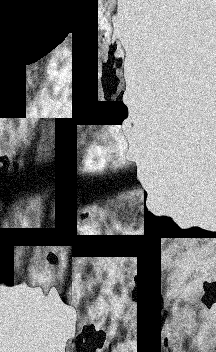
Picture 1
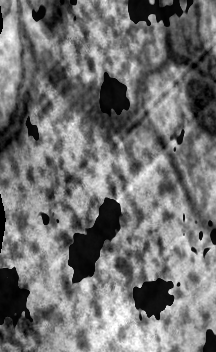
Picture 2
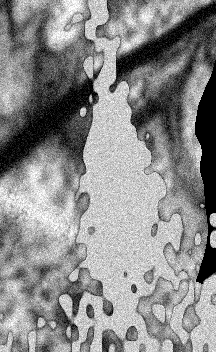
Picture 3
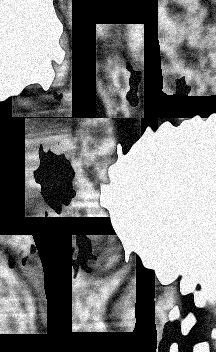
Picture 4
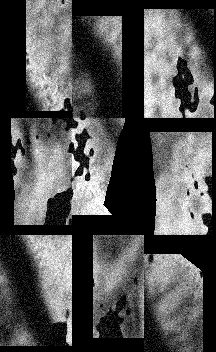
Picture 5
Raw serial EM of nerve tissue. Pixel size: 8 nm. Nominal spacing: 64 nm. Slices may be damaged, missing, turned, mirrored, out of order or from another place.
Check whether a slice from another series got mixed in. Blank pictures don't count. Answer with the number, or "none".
none

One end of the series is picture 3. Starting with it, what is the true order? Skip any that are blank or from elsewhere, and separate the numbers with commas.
3, 2, 5, 4, 1

